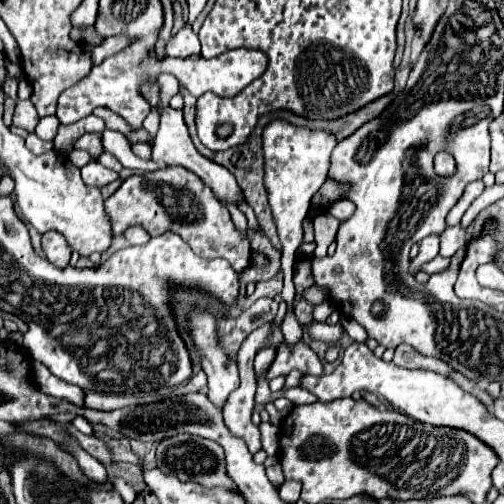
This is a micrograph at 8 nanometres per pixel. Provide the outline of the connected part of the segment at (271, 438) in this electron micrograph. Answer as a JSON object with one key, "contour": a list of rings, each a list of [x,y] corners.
{"contour":[[[262,422],[260,434],[262,434],[262,448],[268,452],[268,456],[276,456],[276,452],[278,452],[278,426],[274,426],[270,422]]]}

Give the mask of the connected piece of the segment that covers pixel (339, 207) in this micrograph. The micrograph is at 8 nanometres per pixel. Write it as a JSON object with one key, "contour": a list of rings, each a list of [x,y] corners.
{"contour":[[[341,200],[336,202],[329,210],[329,213],[332,214],[339,221],[344,221],[351,217],[354,213],[356,206],[349,200]]]}

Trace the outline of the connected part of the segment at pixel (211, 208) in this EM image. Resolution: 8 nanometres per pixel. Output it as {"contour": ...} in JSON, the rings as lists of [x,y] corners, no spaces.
{"contour":[[[164,166],[154,172],[126,178],[106,200],[106,214],[112,224],[112,236],[120,236],[130,226],[142,226],[150,236],[158,236],[166,232],[166,228],[172,228],[200,258],[224,258],[236,272],[242,272],[250,264],[248,238],[234,228],[228,208],[224,208],[224,204],[212,196],[212,190],[186,168]]]}

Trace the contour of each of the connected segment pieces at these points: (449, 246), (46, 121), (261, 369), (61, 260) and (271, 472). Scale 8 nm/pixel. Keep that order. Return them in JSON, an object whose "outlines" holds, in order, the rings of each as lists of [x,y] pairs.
{"outlines":[[[[460,226],[446,228],[440,236],[440,256],[454,256],[454,252],[466,244],[466,232]]],[[[44,116],[44,118],[40,118],[40,122],[36,126],[36,136],[42,140],[54,140],[58,126],[60,126],[60,122],[56,116]]],[[[262,348],[262,350],[256,354],[254,368],[256,368],[256,374],[258,374],[258,376],[264,376],[264,374],[266,374],[266,370],[270,368],[270,364],[272,364],[272,360],[274,360],[274,354],[276,354],[274,348]]],[[[48,232],[42,236],[42,248],[46,252],[46,258],[58,266],[58,268],[64,268],[68,266],[70,262],[70,254],[72,254],[72,248],[68,248],[68,242],[64,240],[64,236],[60,236],[58,232]]],[[[279,463],[266,468],[266,475],[270,482],[272,482],[276,487],[280,487],[285,481],[283,471]]]]}

